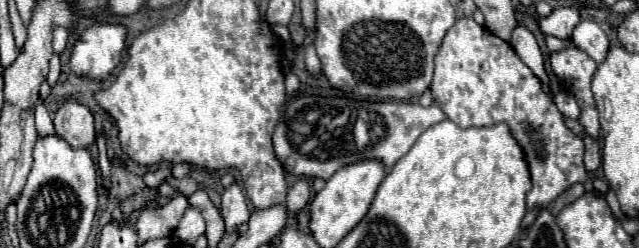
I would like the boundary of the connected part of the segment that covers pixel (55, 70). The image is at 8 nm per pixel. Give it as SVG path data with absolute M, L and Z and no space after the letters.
M54 54L50 60L49 72L46 81L51 87L54 87L61 74L60 59L58 54Z

